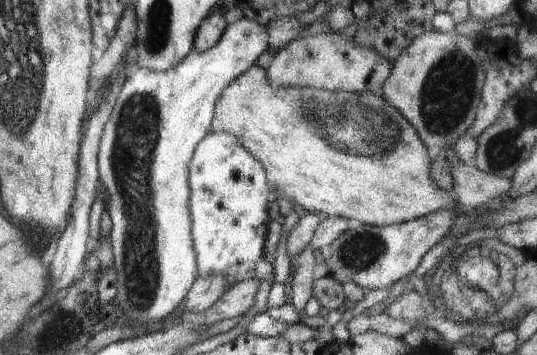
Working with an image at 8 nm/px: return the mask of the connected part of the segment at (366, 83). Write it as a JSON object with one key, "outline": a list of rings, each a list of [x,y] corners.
{"outline":[[[337,31],[296,38],[274,54],[274,60],[265,69],[272,87],[314,87],[330,91],[374,93],[381,96],[382,86],[386,83],[393,66],[388,59],[378,57],[376,51],[354,45],[351,37]]]}

